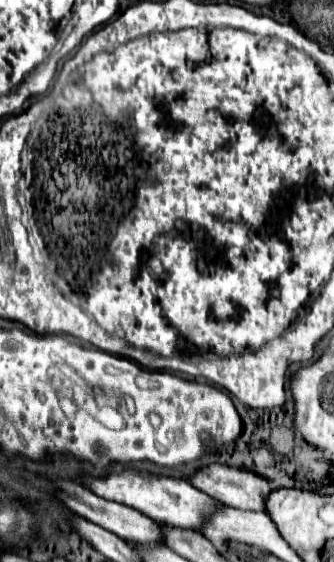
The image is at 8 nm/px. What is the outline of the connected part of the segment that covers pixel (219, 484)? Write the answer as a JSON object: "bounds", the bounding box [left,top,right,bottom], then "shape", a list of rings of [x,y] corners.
{"bounds":[188,465,272,513],"shape":[[[210,465],[188,481],[228,507],[258,513],[266,513],[266,499],[272,491],[264,477],[228,465]]]}

